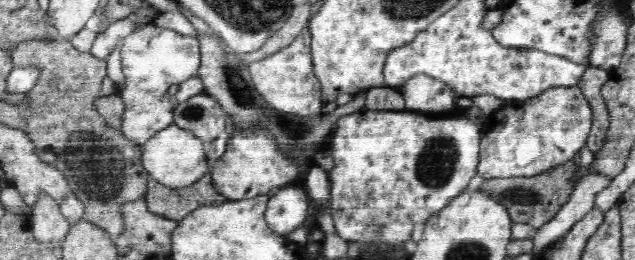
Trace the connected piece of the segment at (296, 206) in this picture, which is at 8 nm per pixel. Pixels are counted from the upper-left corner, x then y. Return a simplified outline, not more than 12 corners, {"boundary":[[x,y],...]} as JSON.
{"boundary":[[285,185],[266,203],[264,217],[286,236],[305,223],[309,198]]}

